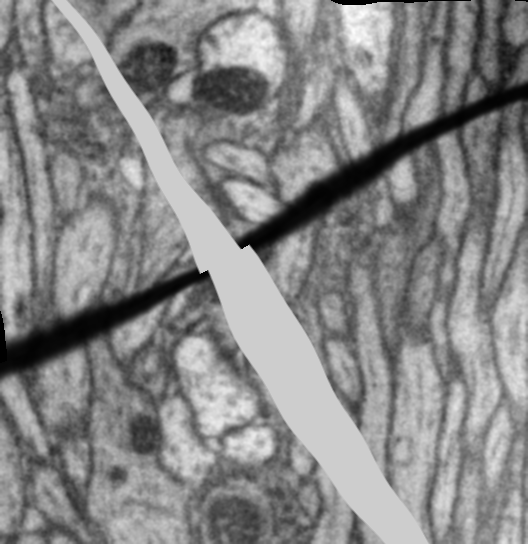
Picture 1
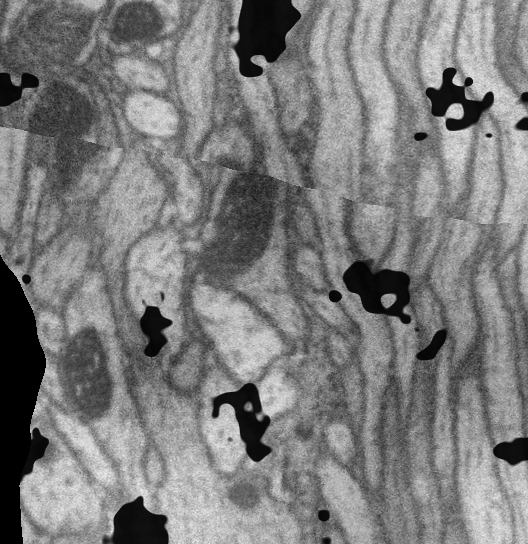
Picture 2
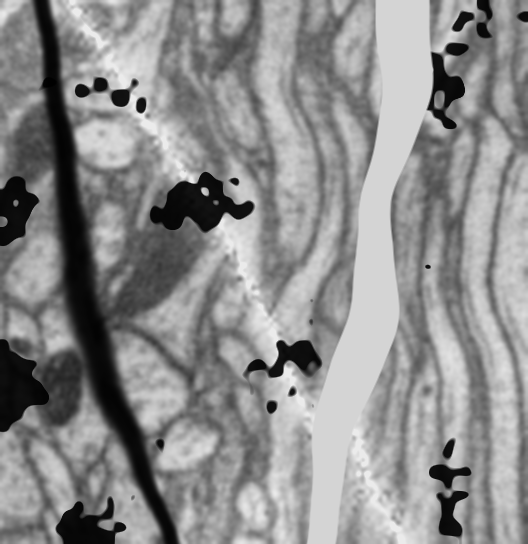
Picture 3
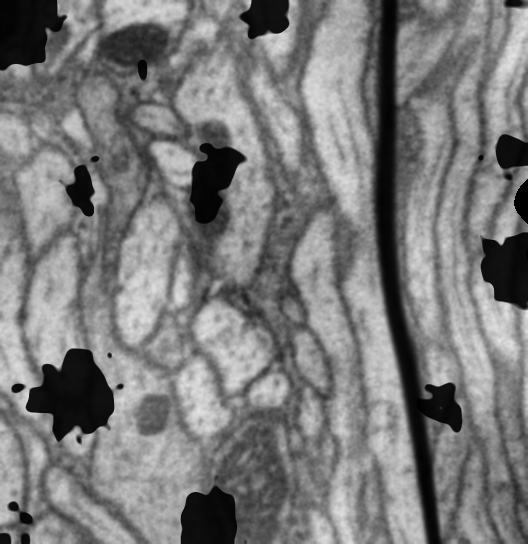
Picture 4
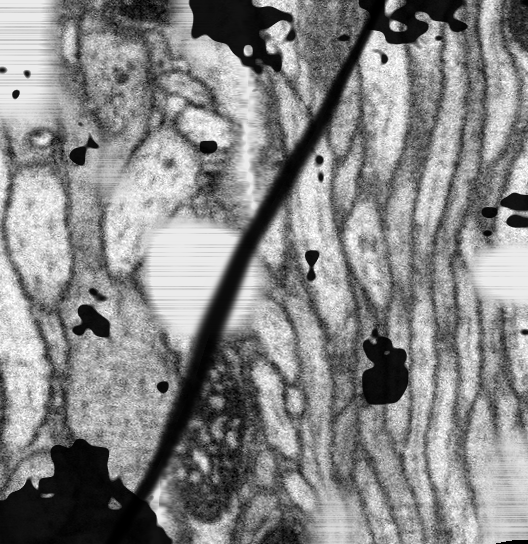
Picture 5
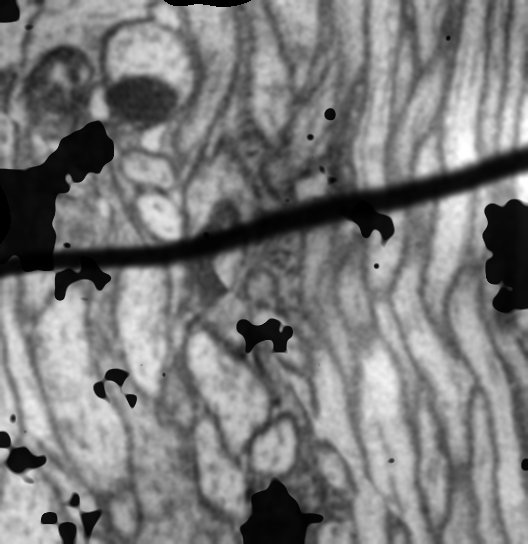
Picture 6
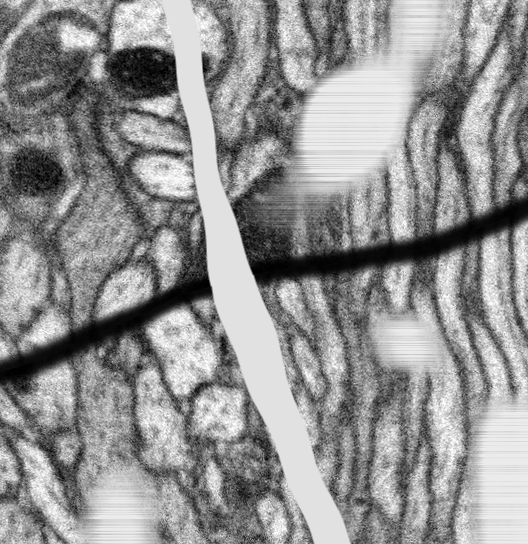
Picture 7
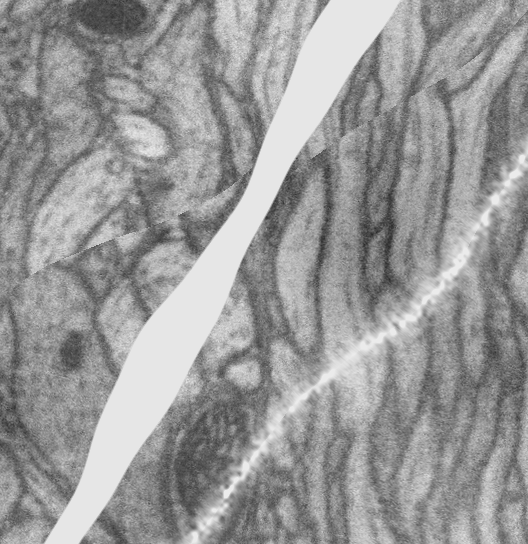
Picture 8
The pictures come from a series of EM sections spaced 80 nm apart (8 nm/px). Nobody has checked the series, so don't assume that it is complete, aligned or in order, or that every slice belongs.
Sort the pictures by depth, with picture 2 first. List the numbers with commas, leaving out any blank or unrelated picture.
2, 3, 7, 6, 1, 4, 8, 5

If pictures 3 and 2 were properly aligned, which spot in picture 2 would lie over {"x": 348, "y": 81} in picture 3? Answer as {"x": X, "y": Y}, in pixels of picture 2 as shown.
{"x": 406, "y": 36}

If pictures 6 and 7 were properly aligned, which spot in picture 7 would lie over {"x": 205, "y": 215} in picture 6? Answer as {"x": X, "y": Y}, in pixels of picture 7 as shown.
{"x": 253, "y": 170}

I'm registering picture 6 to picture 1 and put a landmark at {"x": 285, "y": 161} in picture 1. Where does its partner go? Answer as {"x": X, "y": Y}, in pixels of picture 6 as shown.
{"x": 195, "y": 165}

